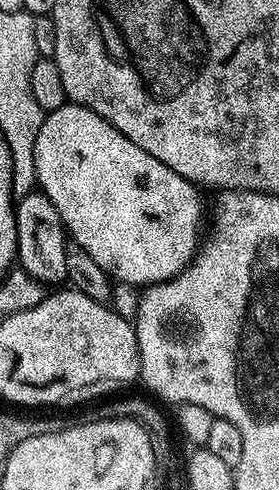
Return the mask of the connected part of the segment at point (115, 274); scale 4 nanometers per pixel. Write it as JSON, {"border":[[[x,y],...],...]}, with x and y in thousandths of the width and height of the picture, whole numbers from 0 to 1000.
{"border":[[[244,208],[204,224],[158,235],[125,300],[125,365],[136,382],[183,406],[190,420],[204,420],[251,488],[280,506],[305,510],[305,518],[319,518],[319,527],[333,527],[333,535],[348,535],[348,543],[362,543],[362,551],[376,551],[401,573],[487,584],[584,580],[595,571],[624,571],[642,557],[663,553],[674,539],[688,537],[706,520],[706,508],[720,498],[713,447],[728,441],[728,408],[713,402],[717,386],[688,369],[649,363],[649,355],[606,347],[606,339],[591,339],[591,331],[548,322],[548,314],[520,314],[520,306],[505,306],[505,298],[462,290],[462,282],[448,273],[434,273],[434,265],[419,265],[376,241],[362,241],[344,229],[305,216]]]}

